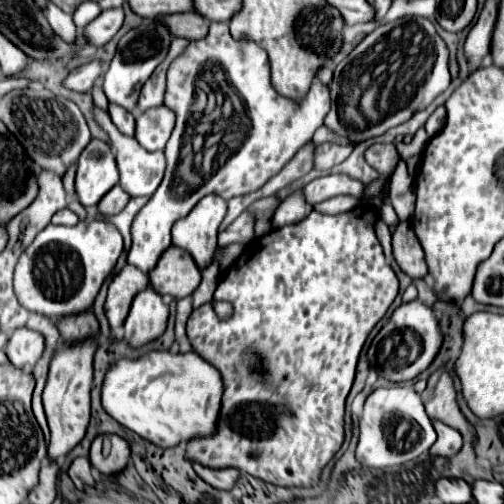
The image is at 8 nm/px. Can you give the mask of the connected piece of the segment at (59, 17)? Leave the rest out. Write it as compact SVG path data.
M47 1L47 5L45 5L45 15L47 15L47 21L51 23L53 31L55 31L61 39L65 39L65 41L73 41L73 39L75 39L77 27L75 27L73 17L71 17L69 13L61 11L55 3Z

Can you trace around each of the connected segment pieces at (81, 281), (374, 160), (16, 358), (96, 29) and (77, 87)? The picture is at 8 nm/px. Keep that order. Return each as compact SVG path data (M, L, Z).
M83 219L73 227L47 225L23 251L15 267L15 293L23 307L59 319L93 305L105 277L123 251L119 229L103 219Z
M375 143L365 151L365 159L371 167L375 167L383 177L387 177L389 173L393 173L397 161L399 161L399 153L395 149L393 143Z
M15 329L5 345L5 355L15 367L35 365L43 353L43 335L31 329Z
M117 7L117 9L105 9L97 19L93 19L85 29L83 33L87 35L87 39L91 41L91 45L105 45L123 25L123 9Z
M91 61L91 63L85 63L85 65L73 69L65 77L63 87L67 87L69 91L75 91L75 93L85 93L95 85L99 75L101 75L101 61Z

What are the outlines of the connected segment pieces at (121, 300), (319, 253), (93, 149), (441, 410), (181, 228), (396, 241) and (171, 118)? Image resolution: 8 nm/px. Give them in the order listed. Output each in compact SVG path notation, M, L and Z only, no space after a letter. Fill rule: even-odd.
M125 265L123 271L113 277L113 281L109 283L105 305L103 305L103 311L111 329L117 329L123 325L129 313L133 295L145 289L147 283L149 283L147 275L131 265Z
M359 205L347 213L339 213L339 215L325 215L319 211L311 211L305 219L285 225L281 229L271 229L269 233L253 239L243 255L227 269L227 273L221 277L217 291L213 295L213 301L229 301L233 305L233 315L229 319L219 319L219 315L213 309L213 303L205 303L199 309L195 309L187 321L187 337L193 345L193 351L197 355L201 355L207 363L211 363L213 367L217 367L217 371L221 373L223 379L223 401L221 401L221 413L219 413L219 421L215 427L213 435L207 437L195 437L187 443L187 459L191 461L199 461L207 467L235 467L243 473L249 473L253 477L259 477L267 483L275 483L275 485L283 485L283 487L313 487L319 481L321 469L333 459L333 455L339 451L345 433L343 433L343 409L345 409L345 399L347 393L353 385L353 377L355 377L355 367L357 367L357 359L359 353L371 333L371 329L377 325L377 321L383 319L383 315L387 313L389 305L393 303L397 291L399 291L399 281L395 271L387 265L381 243L375 235L373 223L379 219L379 209L375 209L373 205Z
M91 139L91 143L83 149L77 161L77 177L75 191L83 207L97 205L101 197L119 181L119 173L115 167L115 157L111 147L99 139Z
M445 365L439 367L435 373L431 373L431 377L427 381L427 389L421 393L421 399L423 399L423 405L431 419L439 419L439 421L447 423L449 427L455 427L457 431L461 431L461 435L465 439L475 441L475 431L467 423L467 419L463 417L463 413L459 411L459 405L455 401L453 377L445 369Z
M207 195L193 211L179 219L173 229L173 245L191 253L195 263L205 269L217 249L217 229L227 213L227 201L219 195Z
M399 221L393 233L393 257L397 265L411 277L411 279L423 279L427 277L429 269L425 263L425 253L421 249L419 239L413 233L413 227L409 221Z
M165 105L149 109L137 117L135 139L147 151L163 151L167 139L171 137L173 125L175 125L175 115Z

